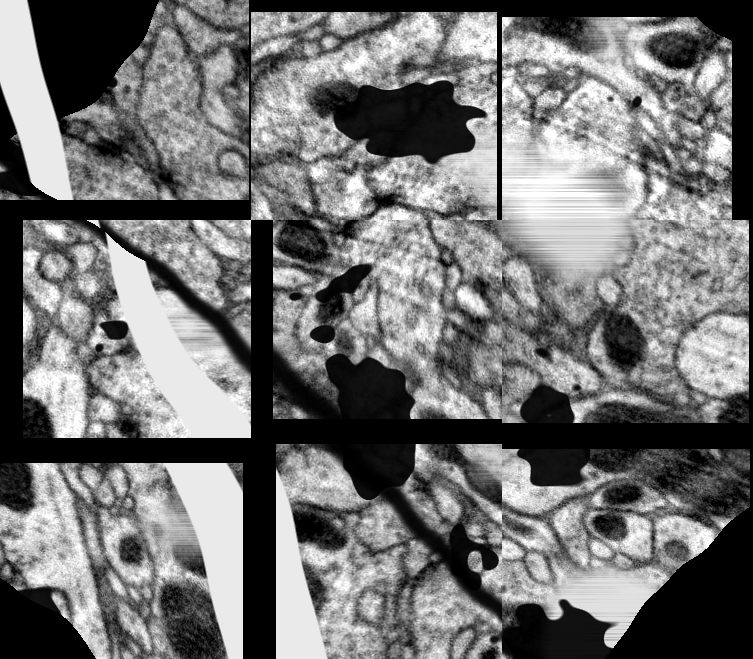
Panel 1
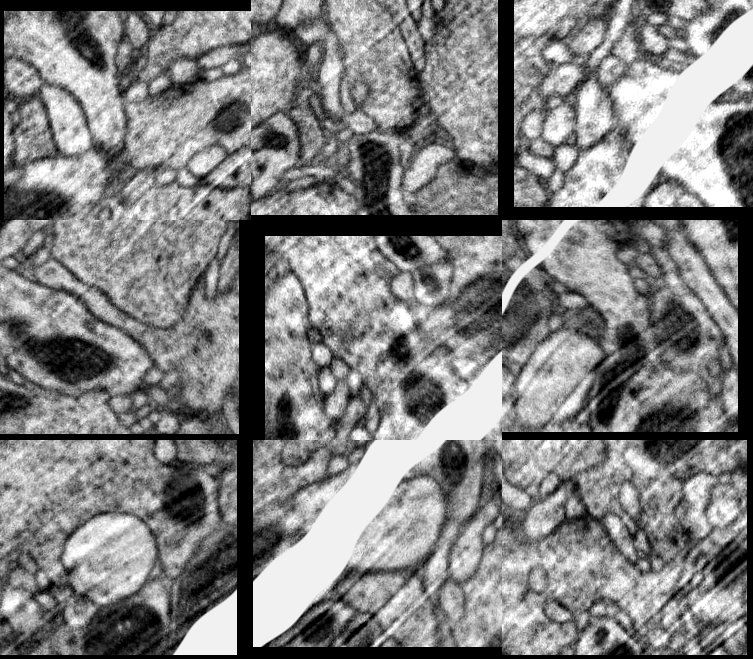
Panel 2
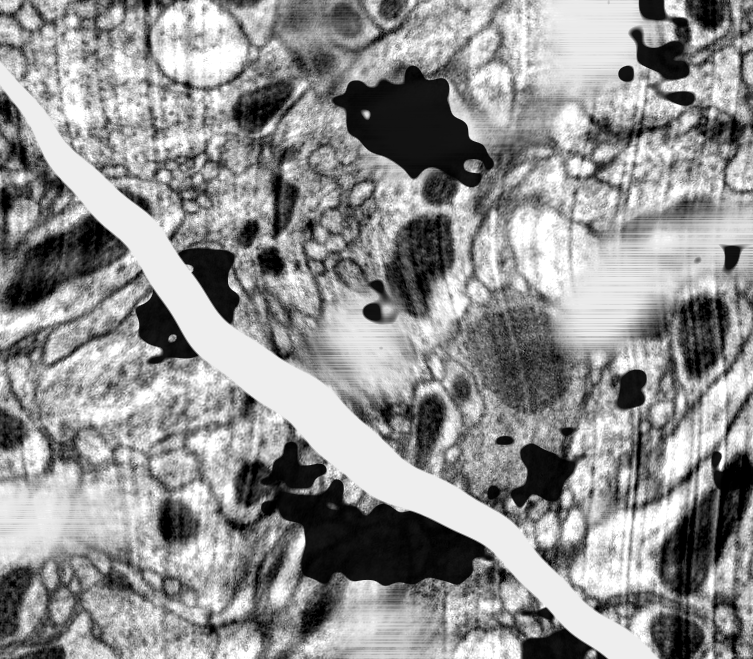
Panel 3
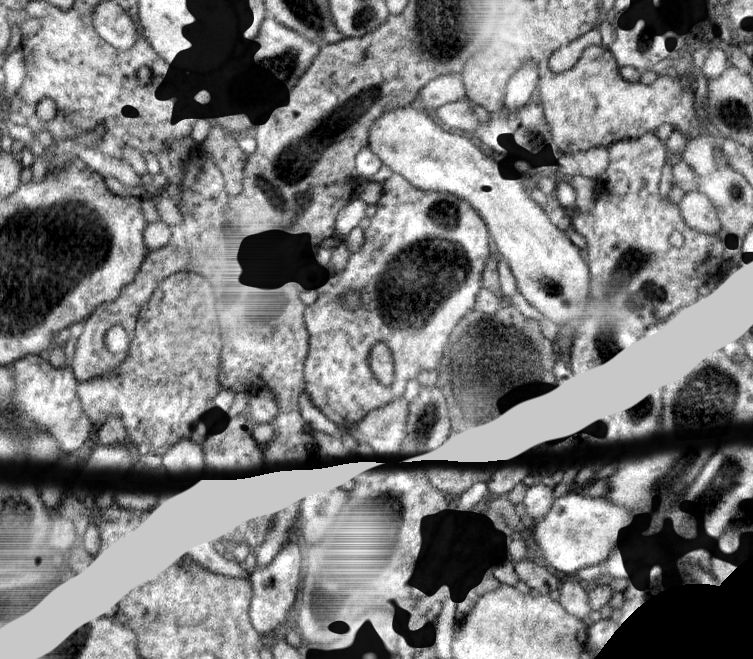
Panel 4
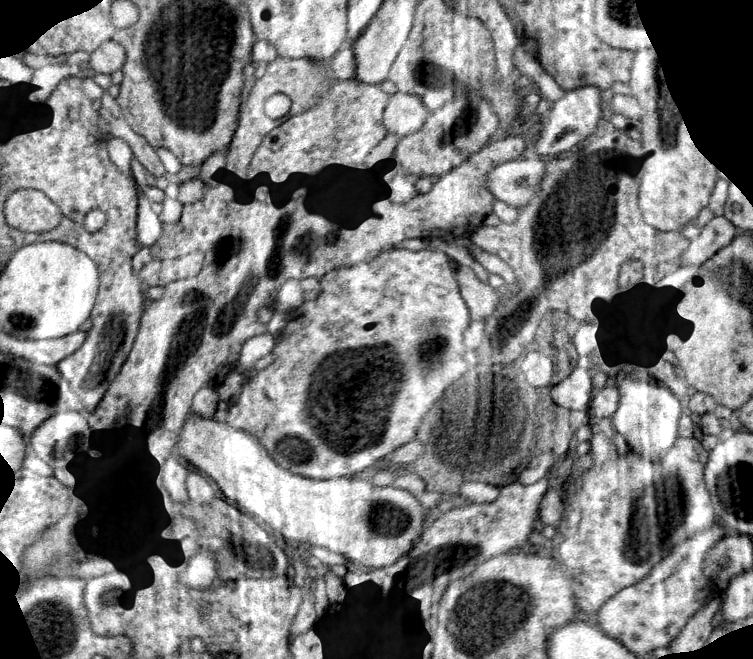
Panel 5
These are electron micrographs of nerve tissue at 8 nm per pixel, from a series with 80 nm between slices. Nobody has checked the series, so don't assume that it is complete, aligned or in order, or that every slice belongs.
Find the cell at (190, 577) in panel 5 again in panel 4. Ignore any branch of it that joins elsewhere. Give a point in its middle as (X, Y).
(524, 83)

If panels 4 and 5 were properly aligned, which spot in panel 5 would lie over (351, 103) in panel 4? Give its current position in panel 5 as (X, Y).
(150, 404)

